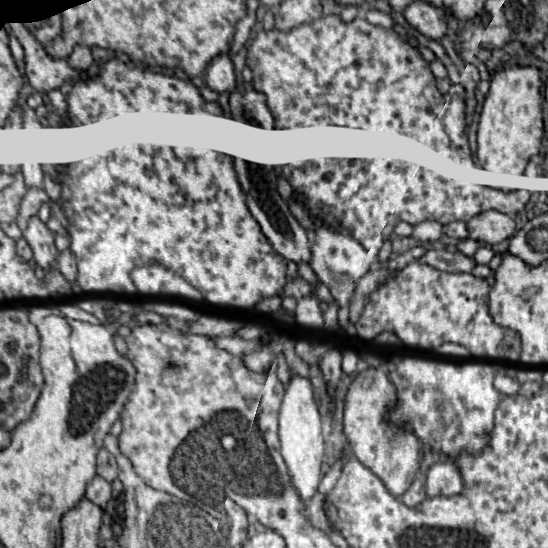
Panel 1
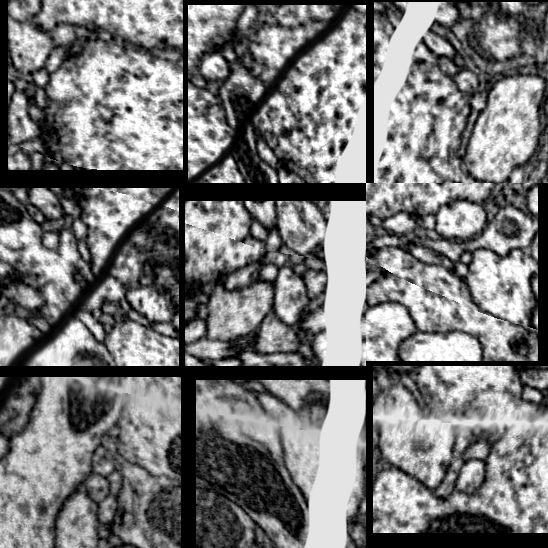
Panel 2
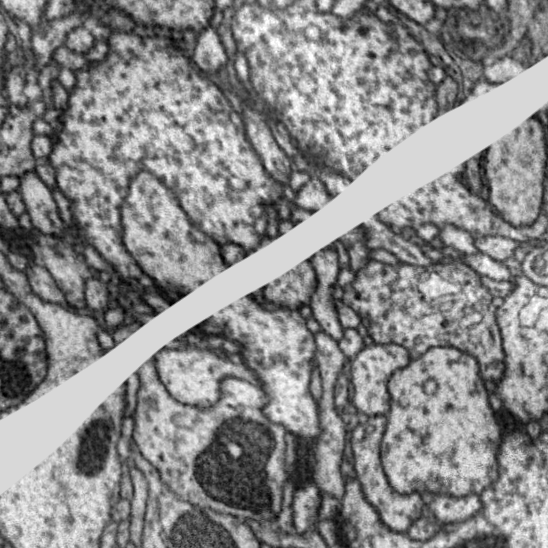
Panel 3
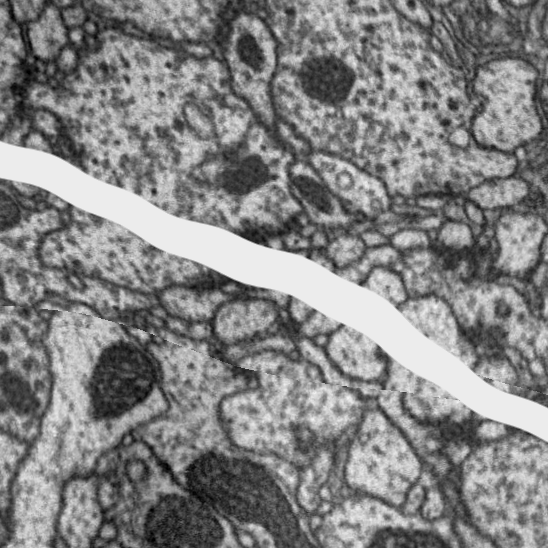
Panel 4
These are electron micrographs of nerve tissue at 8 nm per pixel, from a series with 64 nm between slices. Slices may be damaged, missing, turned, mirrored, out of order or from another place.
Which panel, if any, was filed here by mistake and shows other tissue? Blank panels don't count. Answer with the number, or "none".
none

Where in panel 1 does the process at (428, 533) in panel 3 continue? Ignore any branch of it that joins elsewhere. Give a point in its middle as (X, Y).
(414, 496)

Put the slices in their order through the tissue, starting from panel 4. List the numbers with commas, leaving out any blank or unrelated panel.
4, 2, 1, 3

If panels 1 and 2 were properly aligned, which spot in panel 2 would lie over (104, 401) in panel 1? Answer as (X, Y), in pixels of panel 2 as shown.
(99, 406)

